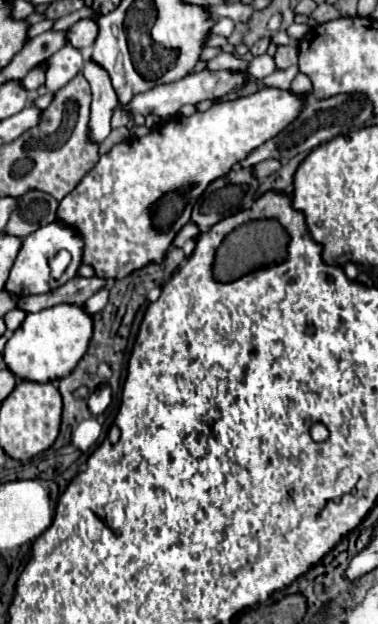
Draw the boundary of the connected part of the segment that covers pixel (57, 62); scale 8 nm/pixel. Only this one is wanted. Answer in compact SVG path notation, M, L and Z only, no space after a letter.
M70 44L65 45L56 51L54 55L48 57L46 65L46 87L48 91L58 91L60 87L64 87L78 71L83 67L84 59L80 51L73 48Z

